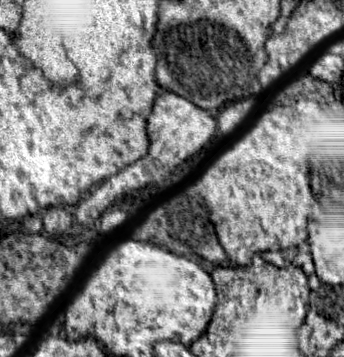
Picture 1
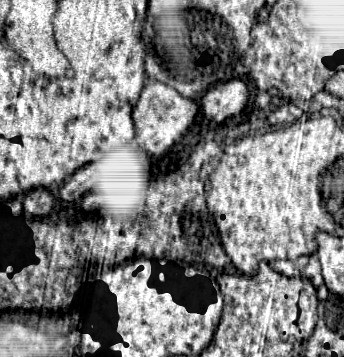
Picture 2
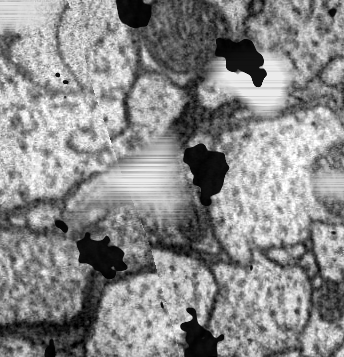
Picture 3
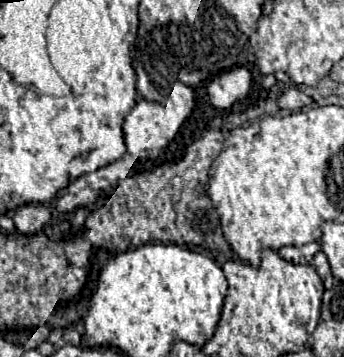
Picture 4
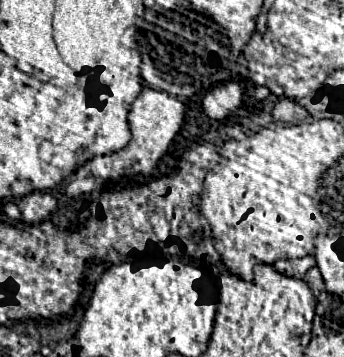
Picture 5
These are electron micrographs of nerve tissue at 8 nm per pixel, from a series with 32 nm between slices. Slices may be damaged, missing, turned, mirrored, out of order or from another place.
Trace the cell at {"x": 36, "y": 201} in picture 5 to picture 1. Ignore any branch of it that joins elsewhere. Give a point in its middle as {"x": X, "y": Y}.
{"x": 58, "y": 221}

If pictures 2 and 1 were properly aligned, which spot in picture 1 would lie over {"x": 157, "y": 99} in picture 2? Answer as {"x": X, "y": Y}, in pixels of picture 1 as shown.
{"x": 170, "y": 113}

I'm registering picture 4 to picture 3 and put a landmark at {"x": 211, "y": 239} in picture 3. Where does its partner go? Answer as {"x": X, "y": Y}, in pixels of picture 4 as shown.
{"x": 222, "y": 238}

